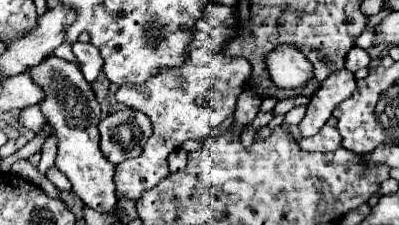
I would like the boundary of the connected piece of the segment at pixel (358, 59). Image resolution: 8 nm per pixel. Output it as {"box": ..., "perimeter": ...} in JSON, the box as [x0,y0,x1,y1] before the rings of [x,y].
{"box":[345,47,369,73],"perimeter":[[[355,47],[355,49],[351,49],[351,53],[347,53],[347,65],[345,65],[345,69],[347,71],[351,71],[351,73],[355,73],[357,69],[361,69],[361,67],[367,67],[369,65],[369,55],[367,55],[367,51],[365,49],[359,49],[359,47]]]}

